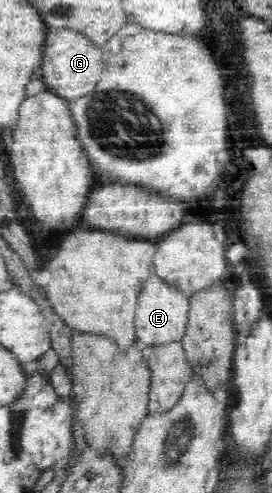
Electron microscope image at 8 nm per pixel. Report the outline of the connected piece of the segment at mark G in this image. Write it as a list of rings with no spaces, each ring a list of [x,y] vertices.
[[[68,28],[58,30],[60,32],[47,32],[39,74],[48,91],[57,94],[66,102],[74,102],[74,98],[82,98],[92,92],[100,80],[103,71],[101,47],[94,46],[82,33]]]

